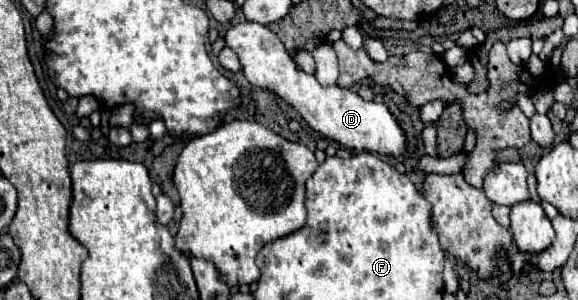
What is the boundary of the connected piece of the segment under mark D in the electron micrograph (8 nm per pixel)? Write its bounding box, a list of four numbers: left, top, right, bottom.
[225,21,405,155]

